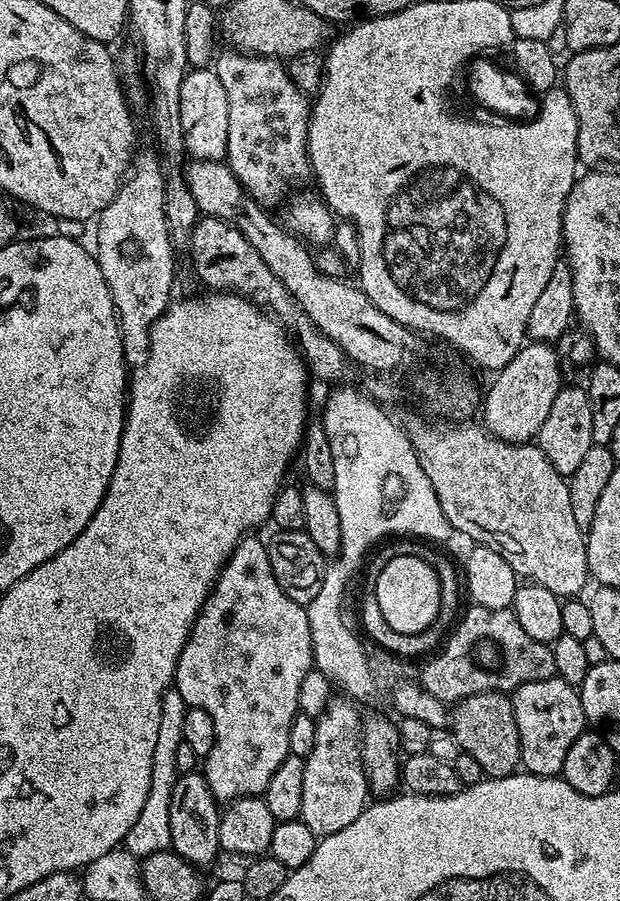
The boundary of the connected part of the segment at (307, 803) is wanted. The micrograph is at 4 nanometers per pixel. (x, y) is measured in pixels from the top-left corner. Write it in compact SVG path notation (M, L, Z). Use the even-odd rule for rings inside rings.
M343 699L329 700L320 713L314 730L314 750L310 750L304 761L306 774L302 781L300 819L310 826L317 838L346 830L346 826L350 826L370 803L368 775L364 772L360 745L362 712L356 709L359 707L351 699Z

